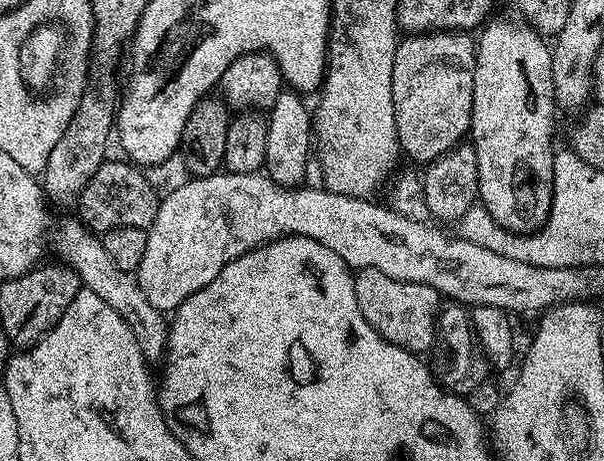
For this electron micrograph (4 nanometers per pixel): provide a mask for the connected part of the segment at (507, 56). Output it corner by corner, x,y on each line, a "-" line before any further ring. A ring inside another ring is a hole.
490,19
485,22
481,30
482,38
479,36
476,41
476,56
474,59
474,90
472,91
472,115
470,116
469,140
476,151
476,163
478,164
478,201
481,208
496,219
496,223
502,229
510,233
535,233
537,229
546,224
550,208
552,207
552,195
554,194
554,113
556,114
556,102
554,99
554,84
552,83
552,55
551,46
530,25
521,20
515,21
494,21

